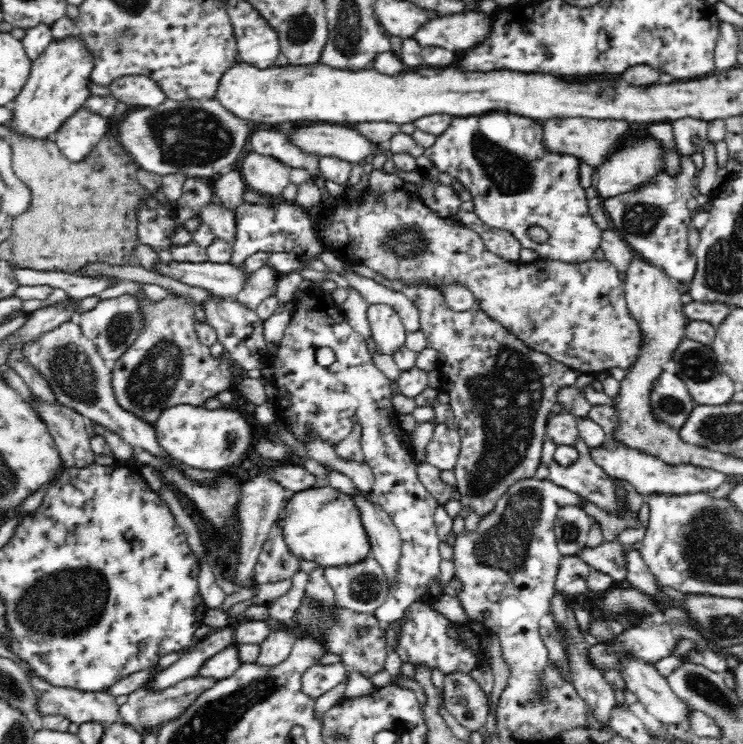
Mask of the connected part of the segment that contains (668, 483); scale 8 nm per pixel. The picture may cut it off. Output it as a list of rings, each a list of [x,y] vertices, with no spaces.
[[[611,439],[602,446],[591,449],[591,455],[595,463],[601,466],[608,476],[611,476],[614,480],[625,479],[633,486],[637,493],[644,496],[651,494],[682,496],[683,494],[711,493],[724,484],[727,475],[711,468],[692,466],[670,467],[664,461],[656,459],[656,457],[628,450],[628,447],[619,446]]]

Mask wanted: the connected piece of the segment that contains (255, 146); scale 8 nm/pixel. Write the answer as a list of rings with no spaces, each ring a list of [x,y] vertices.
[[[274,129],[259,130],[252,133],[250,148],[252,151],[269,156],[293,168],[303,168],[311,174],[316,174],[325,182],[327,179],[319,174],[319,156],[306,154],[292,143],[288,142],[288,135]]]

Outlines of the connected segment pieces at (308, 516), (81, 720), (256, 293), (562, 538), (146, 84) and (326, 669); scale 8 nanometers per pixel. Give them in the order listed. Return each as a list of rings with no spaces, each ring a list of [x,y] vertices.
[[[330,485],[294,493],[287,502],[286,516],[280,522],[288,549],[300,560],[312,561],[326,568],[360,564],[371,557],[372,544],[364,529],[363,514],[356,508],[352,495]]]
[[[34,672],[28,677],[41,694],[39,711],[42,715],[62,715],[76,724],[100,723],[105,727],[122,720],[115,696],[108,691],[84,692],[73,688],[53,687]]]
[[[271,263],[264,265],[259,271],[247,273],[247,285],[237,294],[236,299],[249,309],[256,310],[264,298],[277,289],[279,274],[273,269]]]
[[[575,504],[560,506],[554,522],[555,538],[559,552],[564,556],[575,556],[584,548],[591,528],[589,515]]]
[[[129,75],[109,84],[111,97],[131,107],[156,108],[166,100],[165,91],[152,78]]]
[[[342,663],[327,666],[318,664],[300,674],[300,691],[310,698],[317,699],[344,679],[346,669]]]

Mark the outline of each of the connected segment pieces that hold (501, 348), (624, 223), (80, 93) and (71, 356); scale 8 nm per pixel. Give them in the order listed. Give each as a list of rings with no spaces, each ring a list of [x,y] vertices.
[[[346,264],[346,270],[352,270],[360,276],[366,276],[366,278],[372,278],[372,280],[377,283],[382,284],[386,288],[394,291],[401,292],[408,297],[412,302],[417,303],[417,308],[419,311],[419,324],[421,331],[426,335],[426,340],[428,341],[428,348],[434,348],[438,351],[438,363],[437,366],[443,372],[444,379],[440,386],[442,390],[448,394],[450,398],[449,404],[453,408],[454,414],[458,416],[458,424],[455,426],[459,432],[461,438],[461,449],[459,452],[459,457],[457,458],[457,463],[453,468],[455,477],[457,480],[457,498],[461,502],[462,508],[469,508],[470,512],[476,513],[479,517],[484,517],[486,513],[492,512],[492,508],[496,506],[497,500],[514,484],[516,481],[529,479],[534,476],[538,464],[540,464],[542,444],[544,444],[544,433],[547,428],[546,416],[548,412],[552,410],[552,407],[556,404],[556,390],[562,388],[562,386],[574,386],[575,382],[579,378],[580,372],[574,368],[570,368],[566,364],[562,364],[558,360],[554,360],[551,356],[544,354],[543,352],[538,352],[536,349],[528,348],[528,345],[524,344],[520,337],[514,336],[507,328],[501,326],[496,320],[492,320],[485,315],[485,312],[480,311],[477,307],[466,312],[454,312],[448,308],[445,301],[445,296],[440,288],[436,287],[411,287],[406,286],[402,280],[390,280],[390,278],[384,278],[382,274],[378,274],[376,271],[368,267],[362,266],[351,266]]]
[[[681,155],[680,167],[676,174],[670,174],[666,169],[657,170],[645,184],[638,185],[636,189],[602,198],[605,214],[609,217],[610,226],[632,247],[636,257],[653,267],[661,268],[673,280],[690,282],[692,274],[696,272],[696,257],[688,249],[688,231],[690,229],[693,213],[686,207],[692,198],[692,188],[696,186],[695,173],[697,172],[691,155]]]
[[[77,33],[62,42],[53,41],[46,52],[32,62],[28,80],[10,103],[10,118],[4,124],[20,136],[51,138],[65,120],[83,108],[84,102],[91,96],[87,85],[92,68],[93,60]]]
[[[78,321],[59,324],[35,341],[29,342],[21,351],[30,364],[44,375],[53,388],[57,402],[120,435],[136,452],[146,450],[158,458],[170,457],[158,444],[154,428],[118,404],[111,385],[112,368],[100,356],[94,343],[83,335]]]

